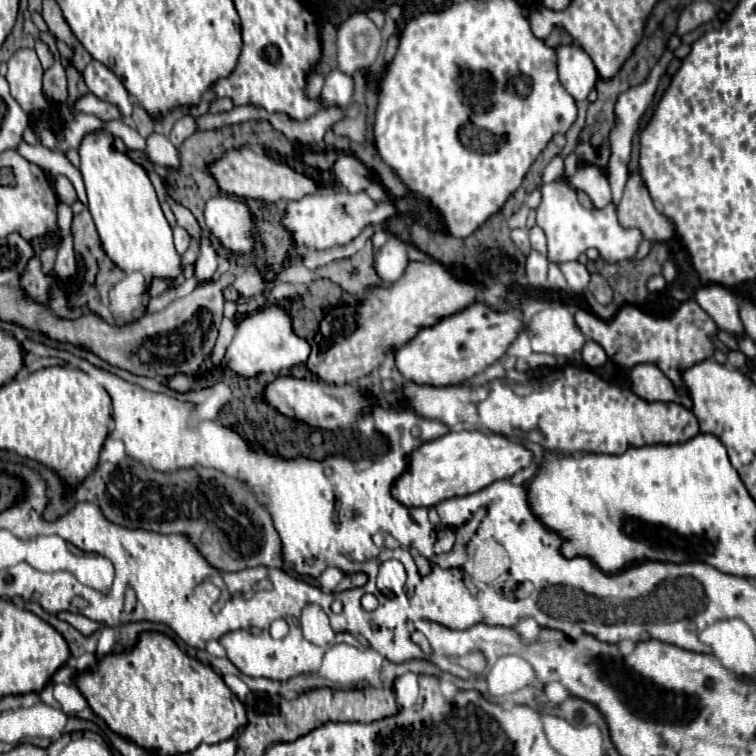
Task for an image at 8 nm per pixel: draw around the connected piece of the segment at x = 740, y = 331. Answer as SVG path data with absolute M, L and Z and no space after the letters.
M708 285L696 291L696 301L716 321L716 325L734 337L744 337L744 325L740 321L738 297L722 285Z

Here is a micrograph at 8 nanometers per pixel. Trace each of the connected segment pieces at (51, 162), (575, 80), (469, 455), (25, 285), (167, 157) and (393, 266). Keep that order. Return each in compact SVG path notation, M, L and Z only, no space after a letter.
M20 143L18 147L16 147L16 151L22 155L22 157L26 157L28 161L32 161L32 163L36 163L36 165L40 165L48 175L66 175L70 181L72 181L72 185L74 185L74 189L76 189L76 193L78 193L78 199L86 205L86 189L84 189L84 181L82 181L82 175L80 175L80 171L66 159L66 155L60 151L60 149L46 149L44 145L28 145L28 143Z
M558 45L556 47L556 67L562 87L576 99L582 101L588 97L596 85L596 67L590 55L576 45Z
M478 431L446 433L434 441L422 443L410 453L404 473L392 483L392 497L406 507L432 507L444 499L470 495L488 483L508 479L532 463L532 451L516 445L502 435L484 435Z
M38 255L34 259L30 259L24 275L20 277L20 287L32 295L36 301L42 301L42 303L48 303L48 289L50 289L50 281L52 281L52 275L44 275L40 271L40 261L38 261Z
M152 133L148 137L148 157L160 165L168 165L172 169L180 167L178 149L168 141L168 137Z
M390 237L376 253L374 253L374 269L378 273L378 277L384 283L396 283L406 267L408 267L408 245L398 239L398 237Z

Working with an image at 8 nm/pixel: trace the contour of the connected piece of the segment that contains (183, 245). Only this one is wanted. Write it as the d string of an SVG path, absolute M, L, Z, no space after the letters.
M174 227L174 245L180 253L184 253L190 245L190 235L182 227Z

